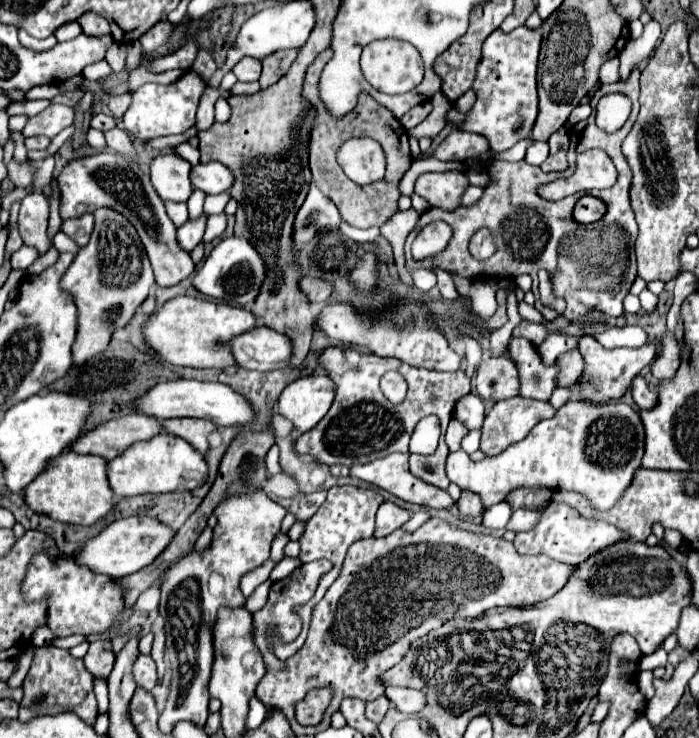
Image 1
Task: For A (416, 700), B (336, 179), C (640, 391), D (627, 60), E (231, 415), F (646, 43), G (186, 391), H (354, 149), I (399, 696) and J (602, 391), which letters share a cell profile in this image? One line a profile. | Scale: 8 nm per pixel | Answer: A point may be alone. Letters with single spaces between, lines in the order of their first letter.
A I
B
C
D F
E G
H
J

